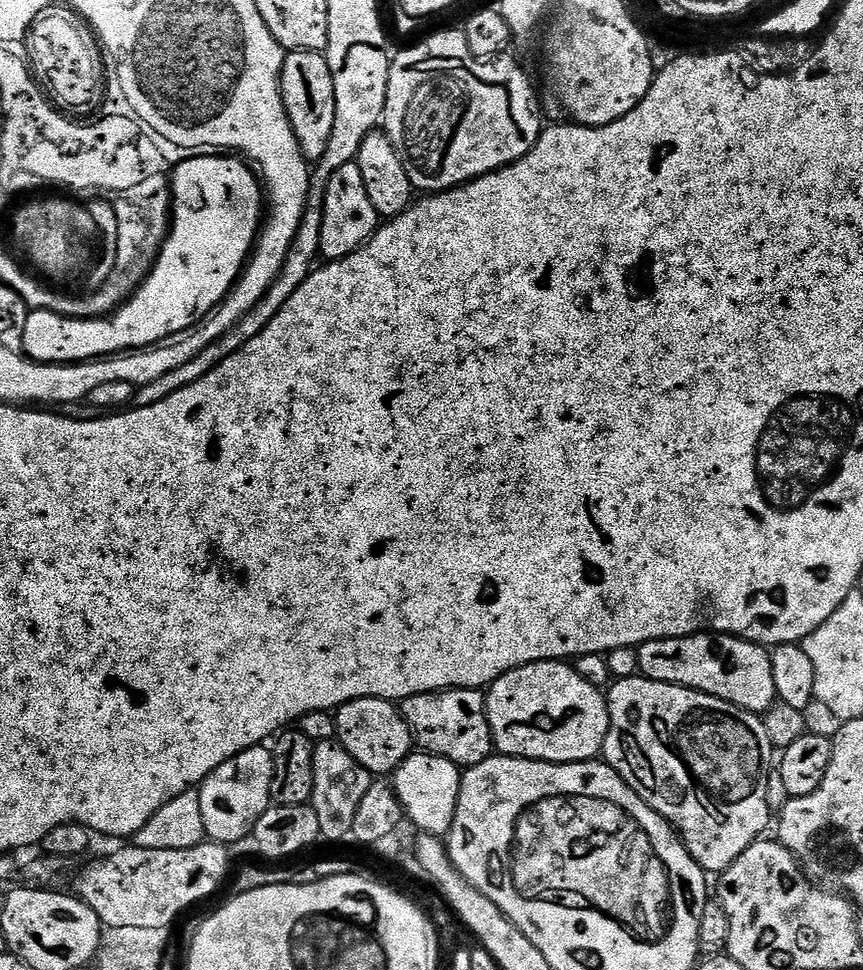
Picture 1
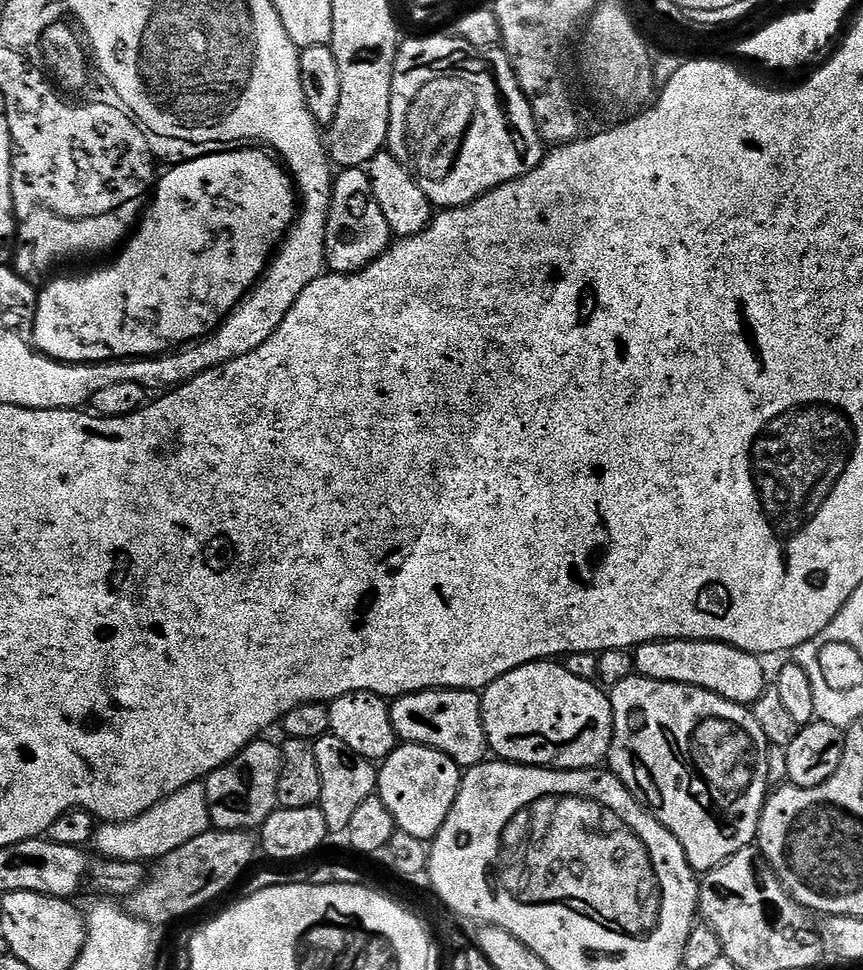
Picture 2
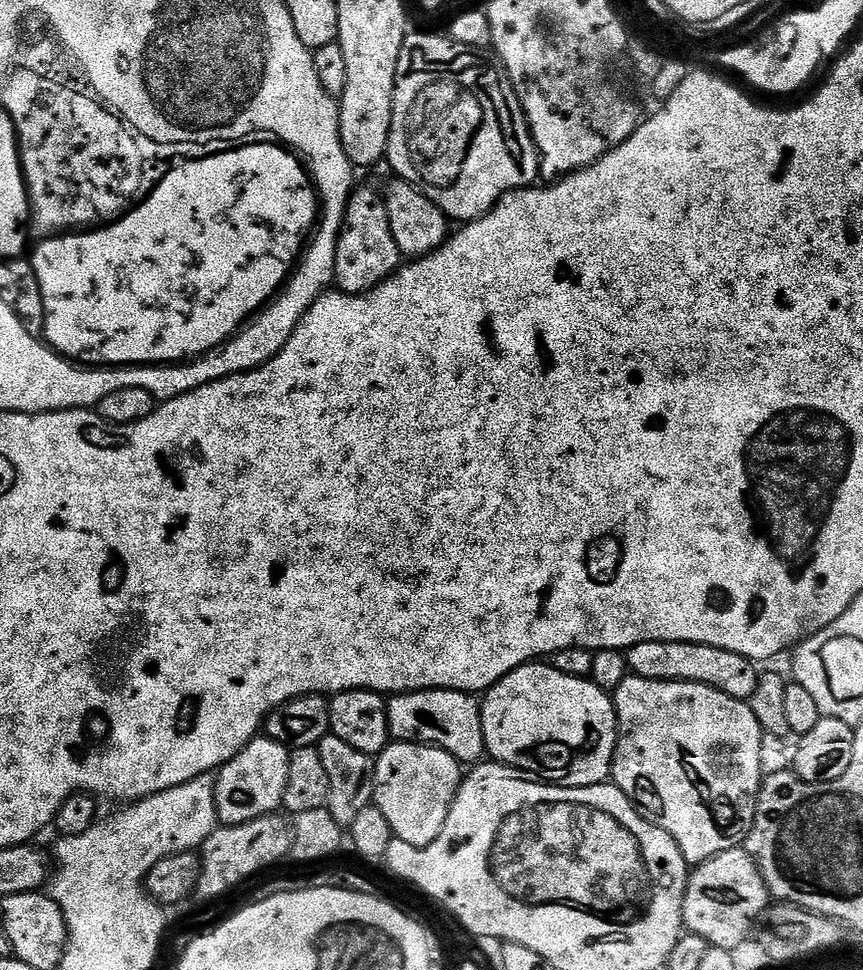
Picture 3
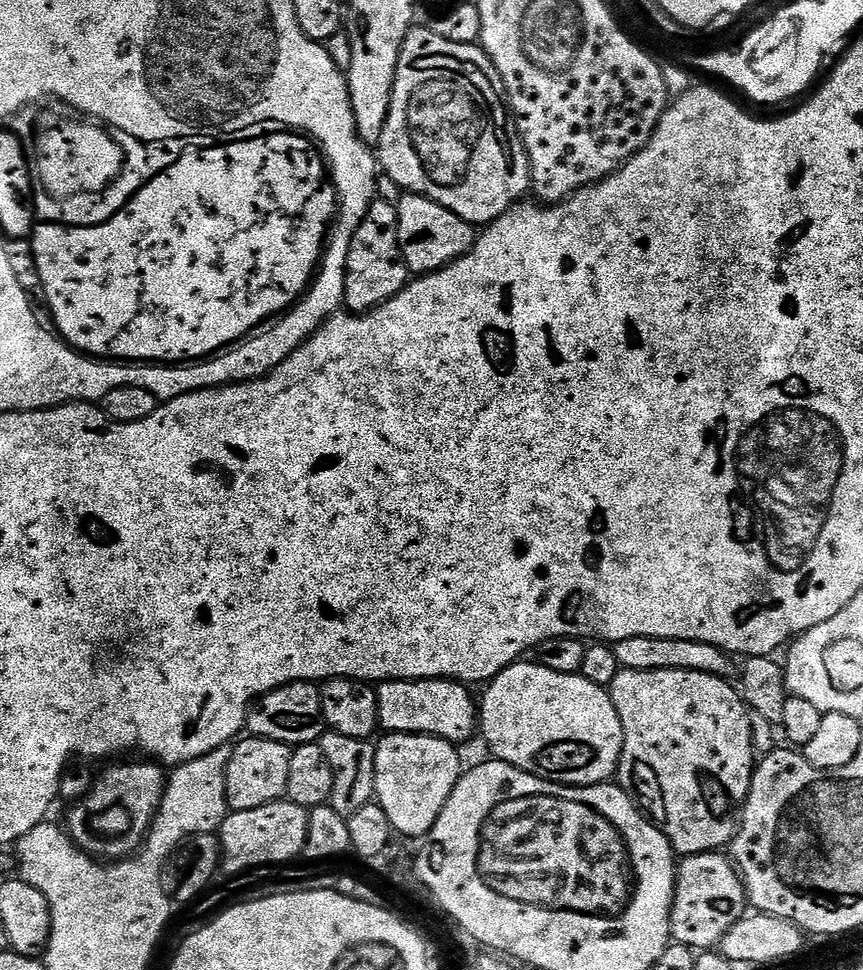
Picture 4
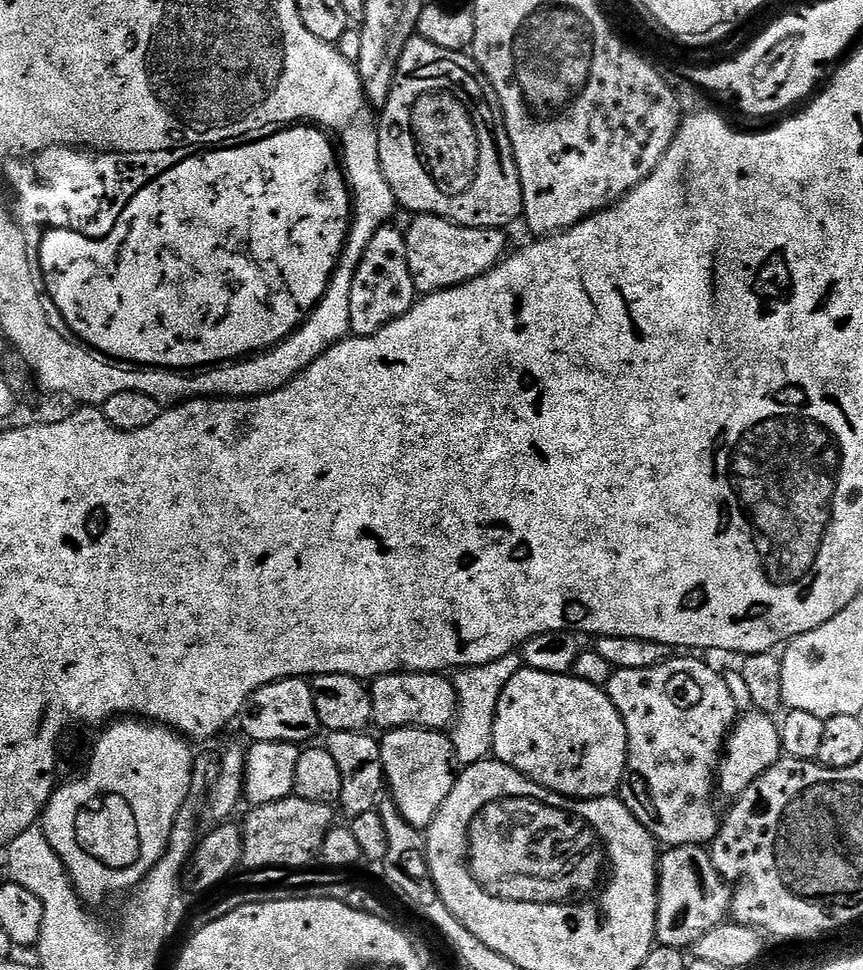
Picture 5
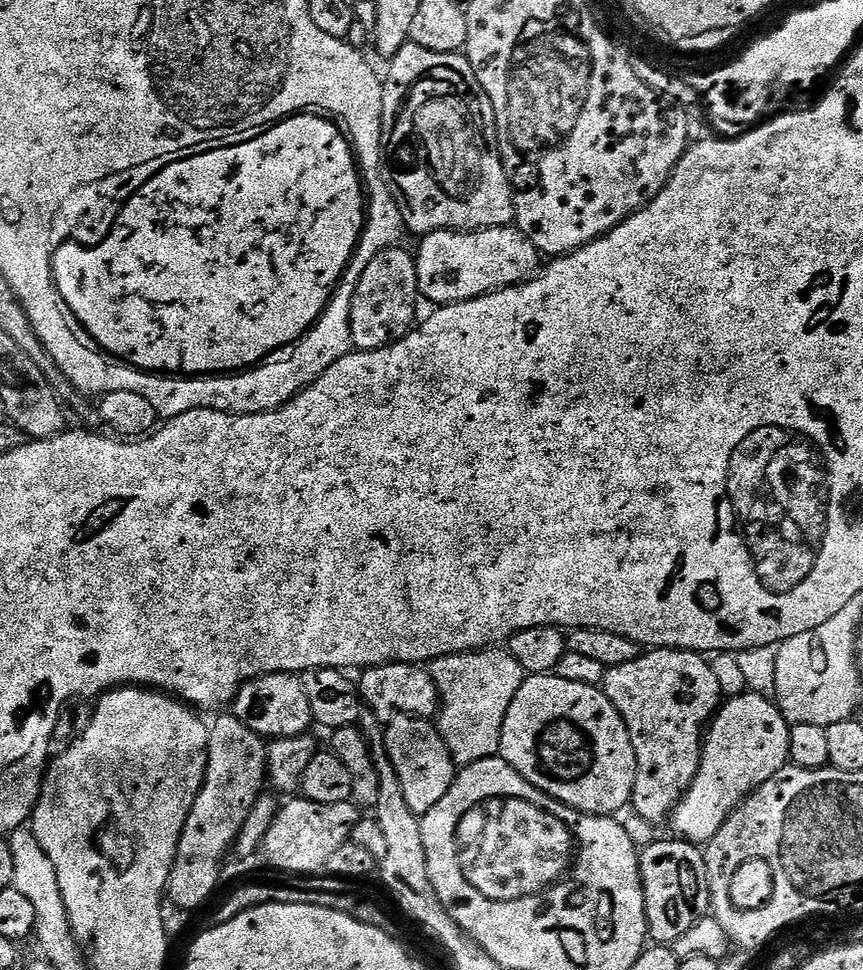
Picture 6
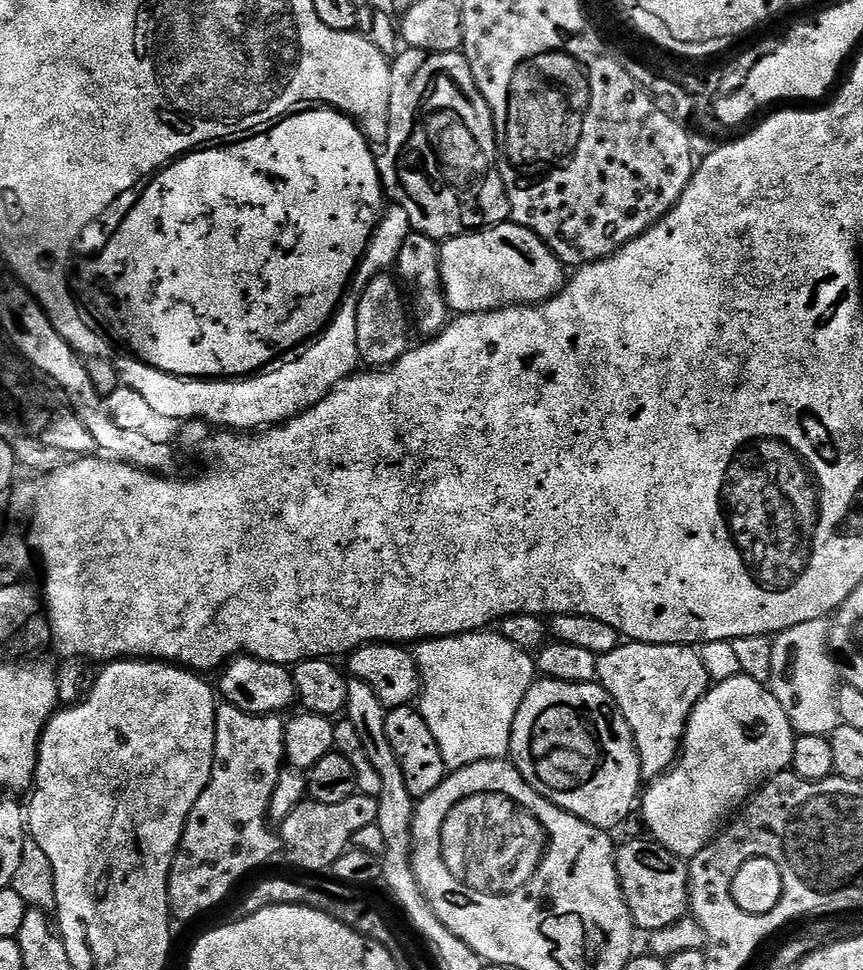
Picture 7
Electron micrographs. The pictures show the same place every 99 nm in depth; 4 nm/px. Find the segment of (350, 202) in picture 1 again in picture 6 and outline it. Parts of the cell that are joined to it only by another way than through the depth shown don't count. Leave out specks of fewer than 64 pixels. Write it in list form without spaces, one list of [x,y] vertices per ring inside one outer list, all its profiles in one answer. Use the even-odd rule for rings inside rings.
[[[404,246],[387,248],[366,266],[365,273],[354,290],[354,302],[350,310],[350,334],[353,349],[370,352],[373,348],[385,348],[394,340],[400,340],[412,331],[416,320],[416,300],[421,299],[416,257]]]

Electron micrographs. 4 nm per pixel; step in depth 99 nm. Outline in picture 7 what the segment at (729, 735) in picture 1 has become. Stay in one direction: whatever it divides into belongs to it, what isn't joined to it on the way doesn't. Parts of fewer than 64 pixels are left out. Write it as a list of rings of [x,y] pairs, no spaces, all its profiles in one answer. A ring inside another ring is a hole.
[[[622,642],[599,657],[596,680],[620,707],[634,734],[641,777],[651,782],[663,776],[676,763],[690,714],[710,687],[699,651],[686,644]]]

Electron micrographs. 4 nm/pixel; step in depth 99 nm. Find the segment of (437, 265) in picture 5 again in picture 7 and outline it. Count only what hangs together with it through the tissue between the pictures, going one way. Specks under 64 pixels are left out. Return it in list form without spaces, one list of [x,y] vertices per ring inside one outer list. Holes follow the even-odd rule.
[[[509,222],[443,241],[440,281],[453,313],[493,312],[518,304],[543,304],[564,287],[566,268],[535,234]]]

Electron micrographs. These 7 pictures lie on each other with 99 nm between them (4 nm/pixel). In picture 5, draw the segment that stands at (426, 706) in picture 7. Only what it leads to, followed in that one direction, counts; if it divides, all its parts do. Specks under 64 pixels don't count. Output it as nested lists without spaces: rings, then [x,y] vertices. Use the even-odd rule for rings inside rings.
[[[513,654],[498,658],[486,666],[461,668],[455,673],[456,718],[450,728],[450,739],[457,765],[477,764],[479,760],[487,760],[492,756],[498,698],[502,698],[502,690],[506,682],[510,682],[510,678],[518,674],[520,667],[522,667],[521,657]]]

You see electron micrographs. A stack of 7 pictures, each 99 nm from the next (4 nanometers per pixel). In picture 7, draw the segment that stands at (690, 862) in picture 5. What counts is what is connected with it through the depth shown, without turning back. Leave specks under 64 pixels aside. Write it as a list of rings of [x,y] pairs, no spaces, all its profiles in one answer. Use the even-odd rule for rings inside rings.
[[[651,838],[628,840],[617,847],[618,878],[637,929],[645,928],[645,933],[651,934],[689,915],[688,866],[685,857],[676,856]]]

